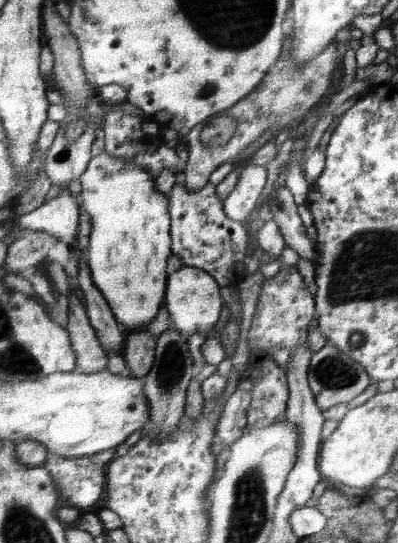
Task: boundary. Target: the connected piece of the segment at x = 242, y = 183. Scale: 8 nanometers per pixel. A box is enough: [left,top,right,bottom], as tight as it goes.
[223,163,266,221]

